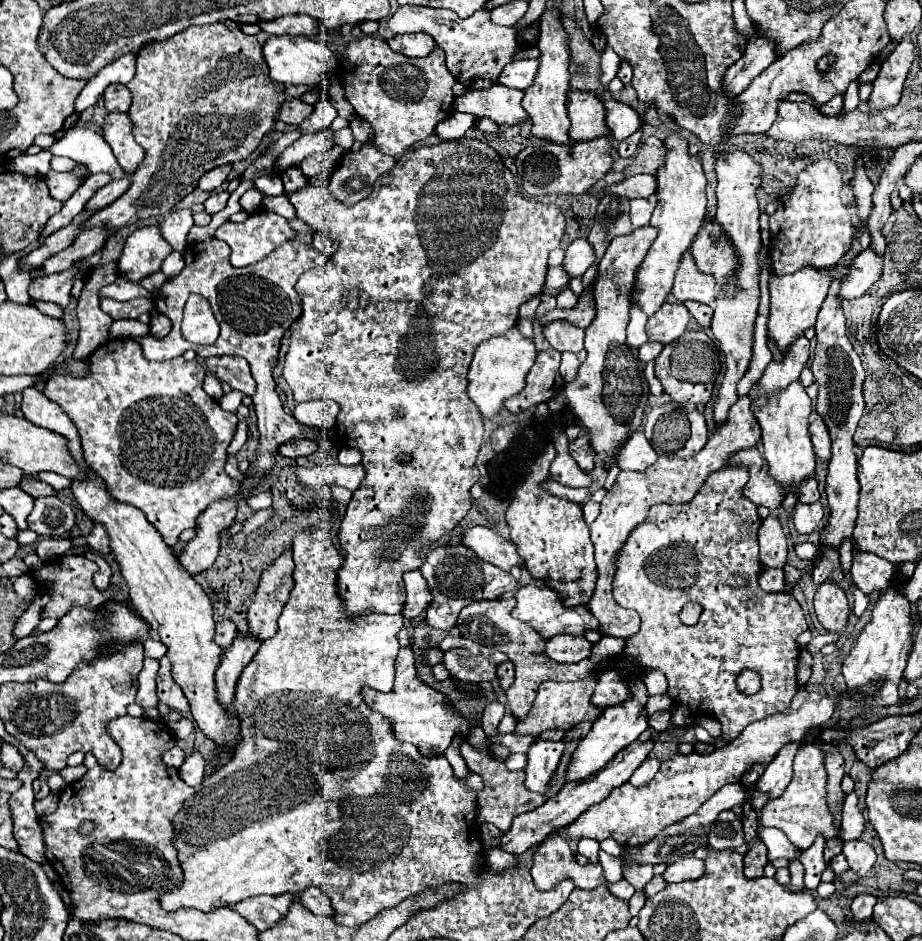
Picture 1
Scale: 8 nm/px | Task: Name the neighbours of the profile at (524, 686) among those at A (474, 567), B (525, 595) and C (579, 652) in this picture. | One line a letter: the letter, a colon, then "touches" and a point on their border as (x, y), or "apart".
A: touches (472, 601)
B: touches (524, 621)
C: touches (559, 661)

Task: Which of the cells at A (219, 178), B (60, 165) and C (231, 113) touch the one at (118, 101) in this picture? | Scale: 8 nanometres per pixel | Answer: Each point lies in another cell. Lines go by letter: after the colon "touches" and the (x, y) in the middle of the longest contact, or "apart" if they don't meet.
A: apart
B: apart
C: touches (131, 98)

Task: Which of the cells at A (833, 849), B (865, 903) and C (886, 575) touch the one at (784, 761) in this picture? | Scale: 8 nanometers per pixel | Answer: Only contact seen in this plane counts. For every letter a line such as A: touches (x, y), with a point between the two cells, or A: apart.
A: apart
B: apart
C: apart

